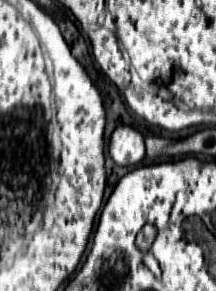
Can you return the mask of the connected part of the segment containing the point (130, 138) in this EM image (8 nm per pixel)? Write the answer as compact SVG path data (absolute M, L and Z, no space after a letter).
M120 125L114 129L110 137L110 157L114 159L114 163L122 167L136 165L144 159L144 155L146 155L146 147L140 131L128 125Z

